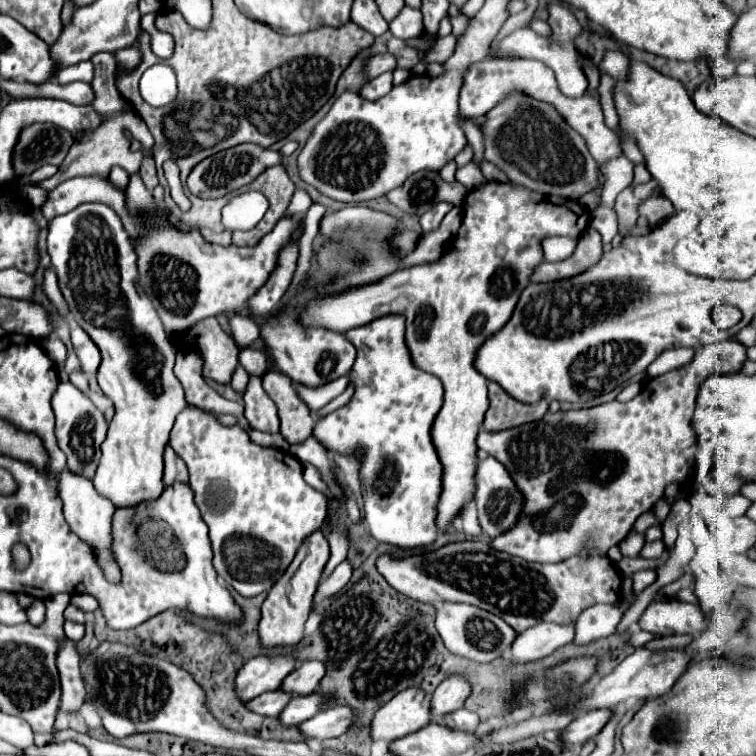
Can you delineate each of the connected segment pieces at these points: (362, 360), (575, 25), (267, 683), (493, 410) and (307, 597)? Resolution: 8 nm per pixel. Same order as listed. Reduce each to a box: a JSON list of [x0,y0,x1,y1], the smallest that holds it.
[[312,315,444,551],[498,5,586,97],[234,657,296,701],[482,381,548,433],[258,531,330,649]]

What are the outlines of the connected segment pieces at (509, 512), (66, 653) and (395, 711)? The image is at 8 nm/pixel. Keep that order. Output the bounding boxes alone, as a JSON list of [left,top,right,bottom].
[[474,457,524,539],[58,639,88,713],[372,687,430,741]]

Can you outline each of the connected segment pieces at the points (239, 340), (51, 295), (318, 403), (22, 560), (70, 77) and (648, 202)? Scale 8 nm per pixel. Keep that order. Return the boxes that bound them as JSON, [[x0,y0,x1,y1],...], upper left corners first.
[[230,315,260,349],[42,269,68,317],[300,377,348,411],[12,545,30,571],[57,61,92,85],[638,195,674,227]]

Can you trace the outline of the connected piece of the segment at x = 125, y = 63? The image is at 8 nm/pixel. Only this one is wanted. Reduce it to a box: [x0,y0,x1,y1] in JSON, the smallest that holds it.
[118,47,140,69]

